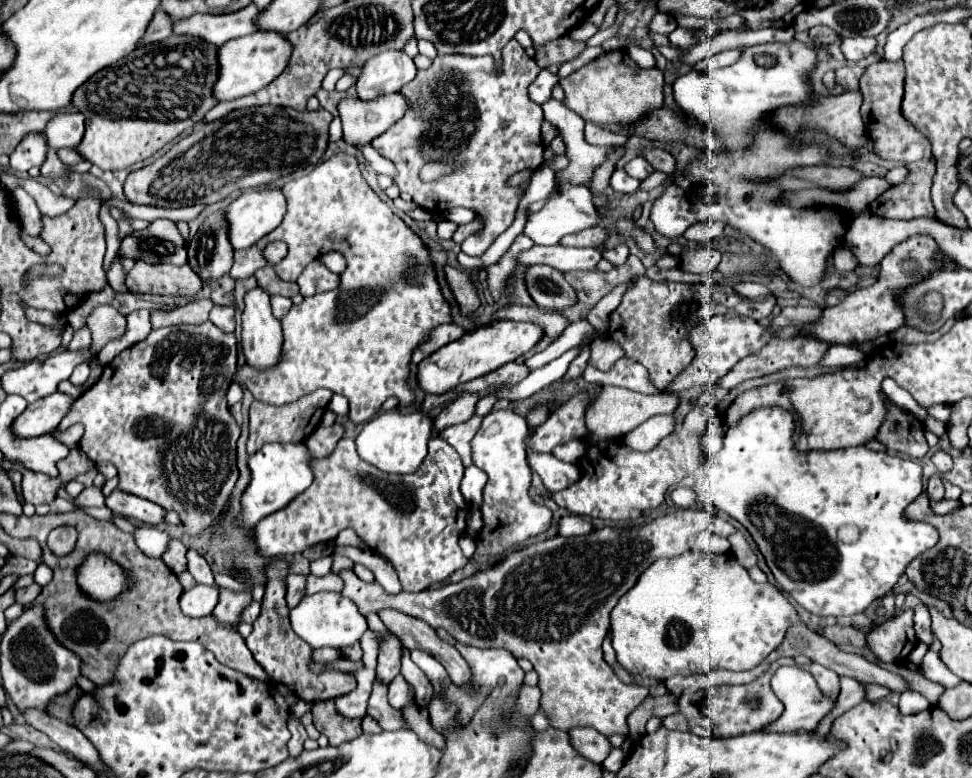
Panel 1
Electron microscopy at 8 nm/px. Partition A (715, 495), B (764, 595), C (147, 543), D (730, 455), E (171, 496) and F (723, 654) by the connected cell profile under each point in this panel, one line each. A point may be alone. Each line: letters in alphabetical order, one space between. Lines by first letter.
A D
B F
C
E

